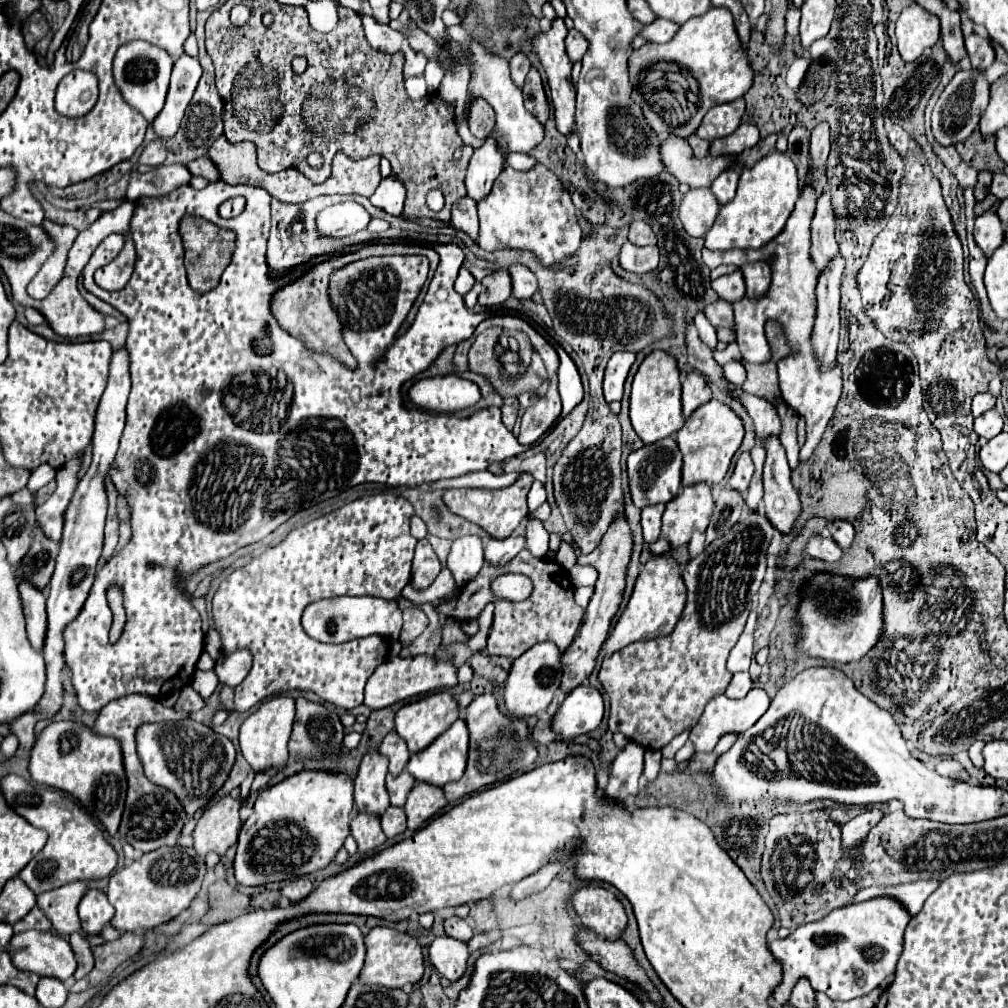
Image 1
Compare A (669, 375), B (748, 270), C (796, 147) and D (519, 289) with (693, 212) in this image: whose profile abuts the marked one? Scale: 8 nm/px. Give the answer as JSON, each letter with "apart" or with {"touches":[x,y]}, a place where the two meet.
{"A":"apart","B":"apart","C":"apart","D":"apart"}

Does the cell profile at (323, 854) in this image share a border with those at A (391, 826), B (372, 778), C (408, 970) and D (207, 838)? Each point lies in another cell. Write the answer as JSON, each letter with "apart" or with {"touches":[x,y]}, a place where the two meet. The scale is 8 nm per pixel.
{"A":"apart","B":{"touches":[353,794]},"C":"apart","D":{"touches":[238,833]}}

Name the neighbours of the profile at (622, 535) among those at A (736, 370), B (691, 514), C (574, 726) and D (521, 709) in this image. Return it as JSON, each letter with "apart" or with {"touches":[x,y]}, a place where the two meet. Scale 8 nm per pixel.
{"A":"apart","B":"apart","C":{"touches":[577,686]},"D":{"touches":[562,670]}}

